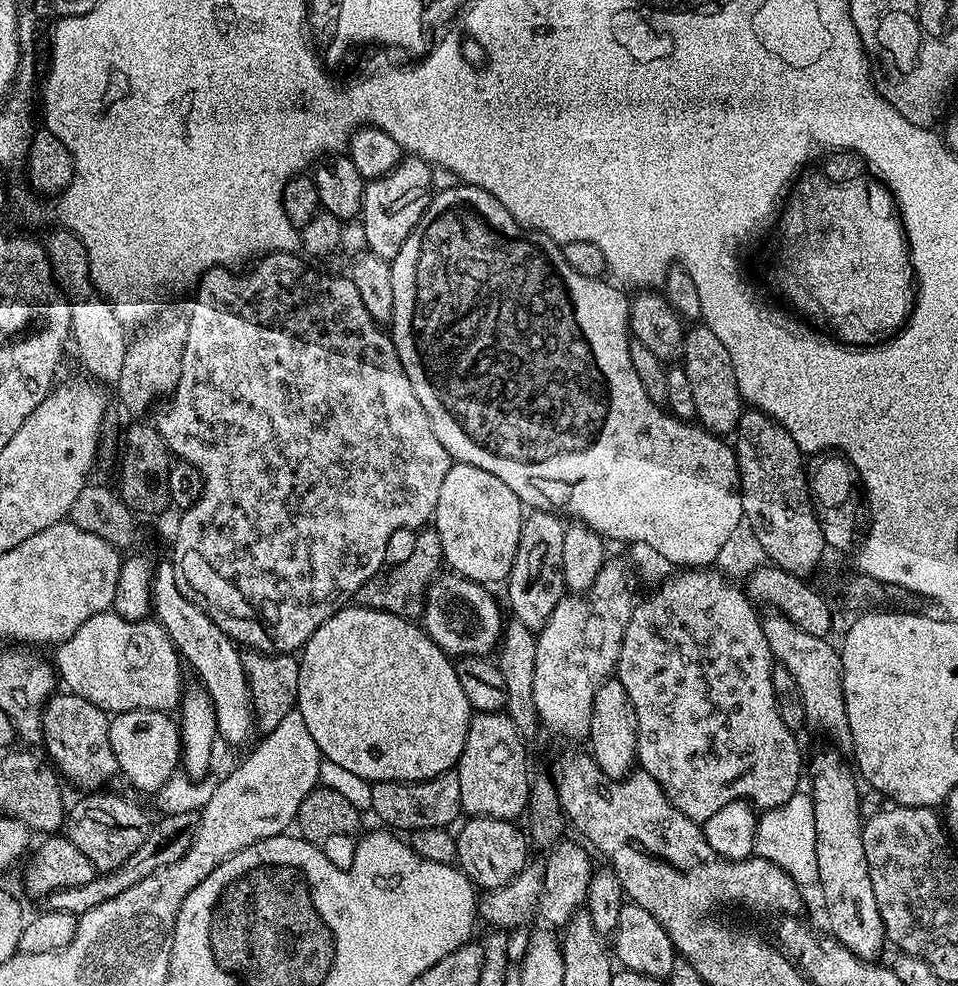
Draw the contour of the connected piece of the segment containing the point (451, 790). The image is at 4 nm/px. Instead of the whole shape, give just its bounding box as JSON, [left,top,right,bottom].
[370,770,462,834]

